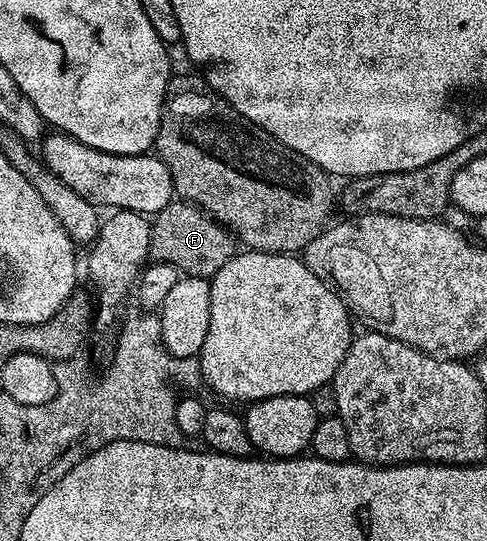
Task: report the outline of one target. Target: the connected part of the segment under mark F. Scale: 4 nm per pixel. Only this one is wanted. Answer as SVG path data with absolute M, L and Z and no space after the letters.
M183 200L171 201L151 223L151 259L155 263L174 265L183 275L211 279L236 254L237 248L237 241L229 229L202 208Z

